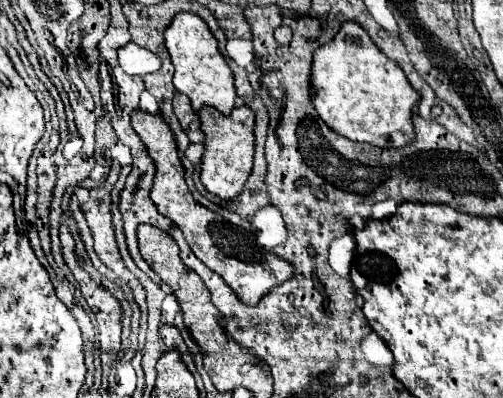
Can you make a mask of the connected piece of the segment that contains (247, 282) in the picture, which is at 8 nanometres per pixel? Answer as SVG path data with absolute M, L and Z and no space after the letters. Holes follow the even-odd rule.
M134 110L134 114L130 114L130 116L132 116L130 122L132 122L134 132L144 142L144 146L146 146L146 150L148 150L148 154L156 166L154 186L150 190L150 198L152 198L154 206L158 208L158 212L162 212L162 216L170 218L182 230L184 238L190 244L196 258L200 262L204 262L210 270L214 270L218 276L222 276L228 282L228 286L234 290L238 300L248 304L248 306L256 306L258 300L266 292L270 292L274 286L292 278L292 266L288 262L280 260L278 256L274 256L272 252L268 252L268 250L264 252L256 244L252 234L250 234L250 242L248 242L246 230L226 222L220 214L210 212L208 208L194 202L194 198L190 196L190 192L186 188L184 168L180 162L178 146L176 146L174 134L168 128L166 120L158 114L154 116L154 114L148 114L144 110ZM270 272L286 272L286 274L270 274Z

